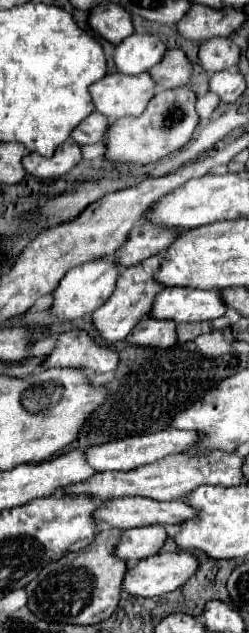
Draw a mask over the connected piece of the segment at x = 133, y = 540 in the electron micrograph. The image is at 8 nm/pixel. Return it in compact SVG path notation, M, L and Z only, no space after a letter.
M157 524L123 530L119 544L115 546L115 556L125 562L149 558L159 552L165 538L167 538L165 528L157 526Z

